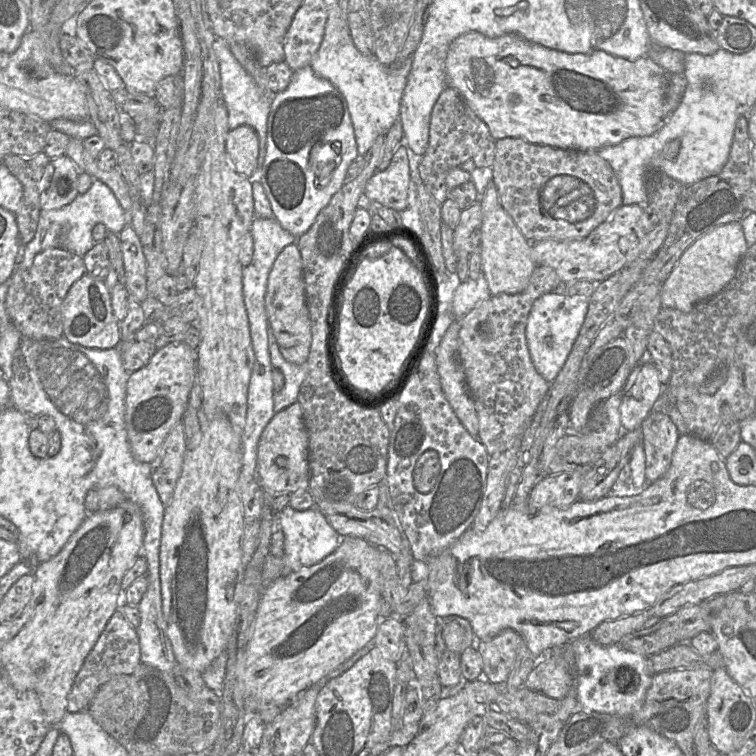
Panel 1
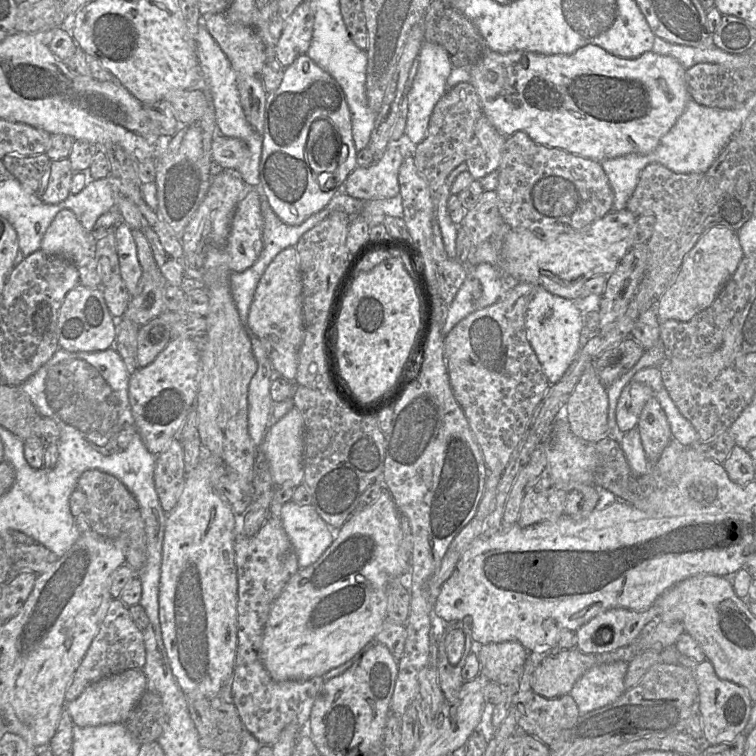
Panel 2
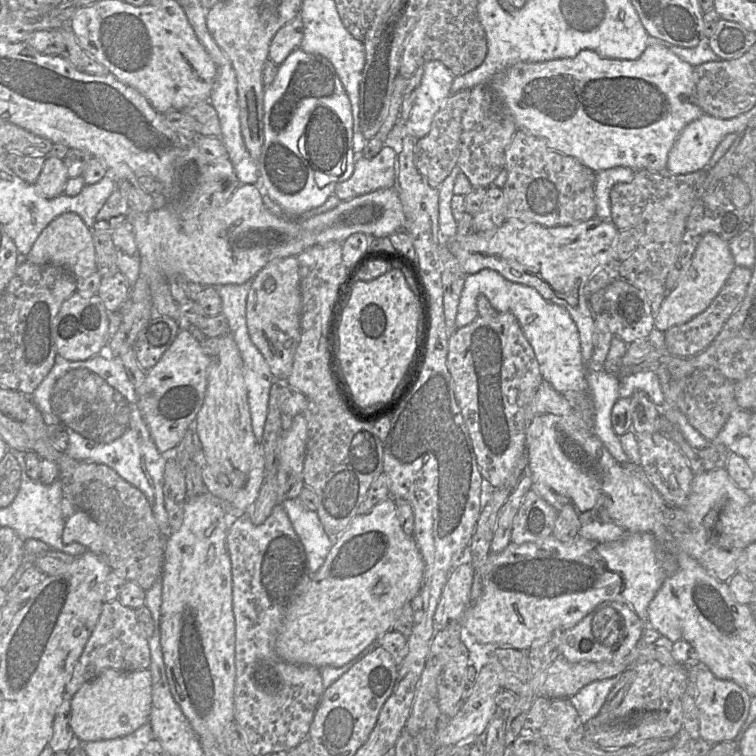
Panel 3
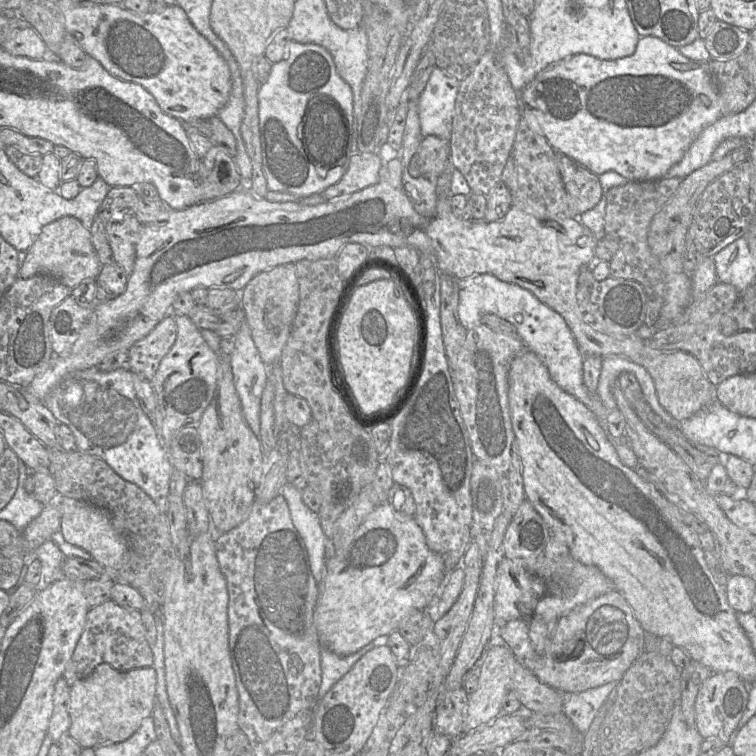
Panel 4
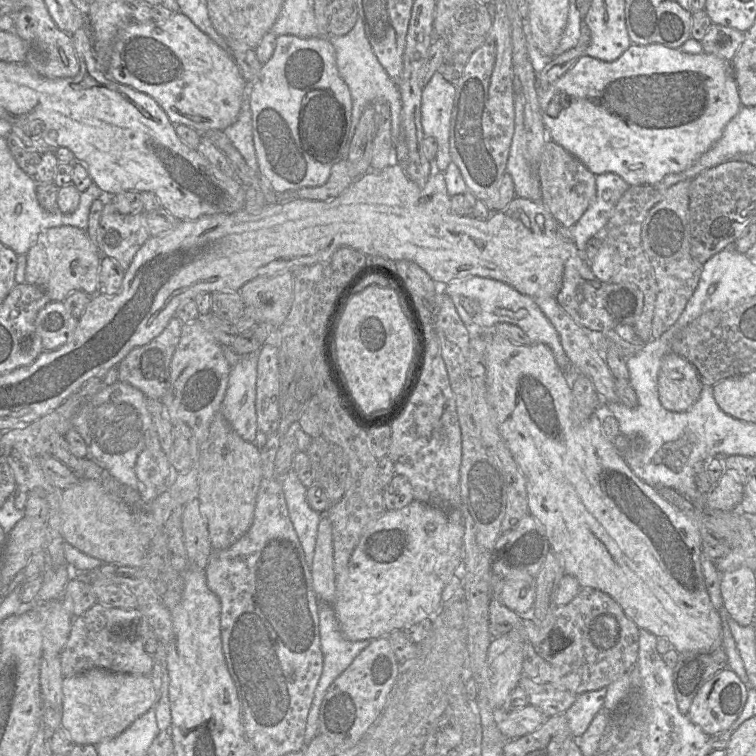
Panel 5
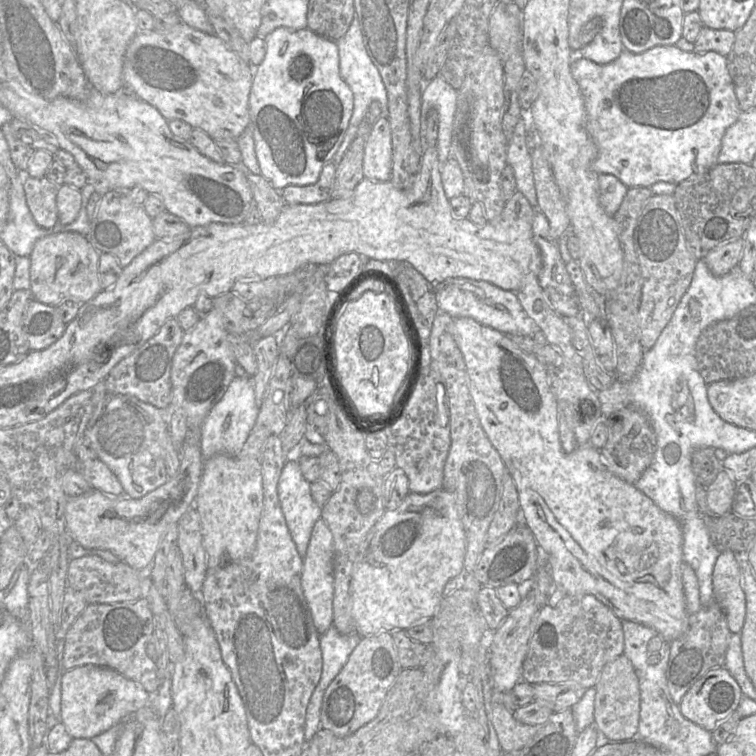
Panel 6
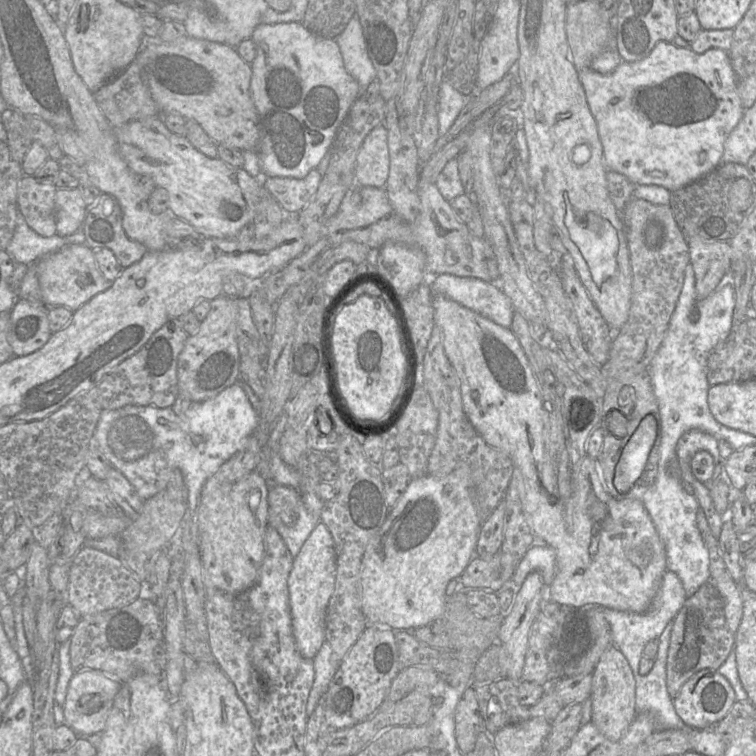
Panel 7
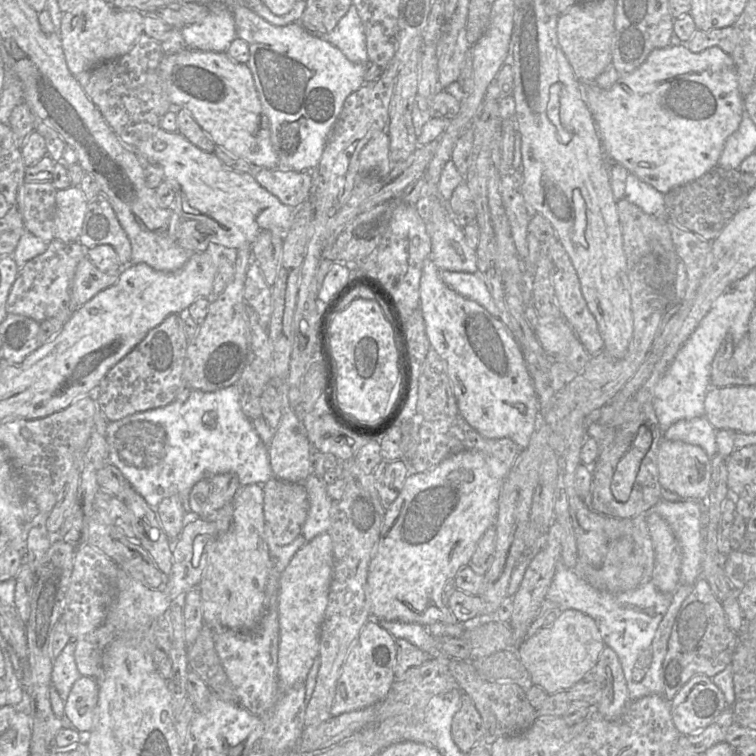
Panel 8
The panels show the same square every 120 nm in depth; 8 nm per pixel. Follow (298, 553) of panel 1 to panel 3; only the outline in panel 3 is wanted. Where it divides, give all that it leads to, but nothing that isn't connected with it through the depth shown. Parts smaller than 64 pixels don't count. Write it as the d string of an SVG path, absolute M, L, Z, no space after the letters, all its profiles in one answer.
M285 498L282 504L304 546L310 574L315 573L323 565L333 544L317 511L306 508L299 498Z

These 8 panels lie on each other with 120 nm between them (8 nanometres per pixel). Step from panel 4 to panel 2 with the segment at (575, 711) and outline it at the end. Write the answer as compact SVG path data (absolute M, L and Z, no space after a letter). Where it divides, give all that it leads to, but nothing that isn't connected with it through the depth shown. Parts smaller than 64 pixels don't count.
M628 663L599 664L587 670L570 691L579 714L584 715L616 701L626 691L624 678Z

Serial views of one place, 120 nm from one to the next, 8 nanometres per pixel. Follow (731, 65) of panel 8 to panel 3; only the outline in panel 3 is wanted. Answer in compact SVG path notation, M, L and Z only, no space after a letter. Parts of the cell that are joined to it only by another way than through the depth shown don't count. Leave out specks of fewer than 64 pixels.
M656 44L648 45L636 60L609 59L583 50L572 58L520 62L489 84L510 110L517 130L544 140L551 149L579 160L594 172L618 166L634 171L668 170L669 152L681 131L704 114L697 99L694 67L666 46Z

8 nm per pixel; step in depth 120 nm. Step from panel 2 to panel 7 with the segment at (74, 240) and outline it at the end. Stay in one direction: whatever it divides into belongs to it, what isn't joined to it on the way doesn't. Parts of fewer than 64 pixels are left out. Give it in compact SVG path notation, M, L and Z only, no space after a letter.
M69 244L35 263L42 303L47 307L63 306L76 311L96 294L111 286L100 272L94 250L86 244Z

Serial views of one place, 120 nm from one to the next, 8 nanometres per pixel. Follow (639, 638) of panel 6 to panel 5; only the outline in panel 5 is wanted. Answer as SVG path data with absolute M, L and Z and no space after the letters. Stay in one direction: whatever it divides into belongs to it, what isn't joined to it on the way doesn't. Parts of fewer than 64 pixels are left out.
M639 630L639 648L638 659L636 666L639 673L651 674L657 684L662 684L665 681L673 680L672 668L670 668L658 653L657 637L651 632Z

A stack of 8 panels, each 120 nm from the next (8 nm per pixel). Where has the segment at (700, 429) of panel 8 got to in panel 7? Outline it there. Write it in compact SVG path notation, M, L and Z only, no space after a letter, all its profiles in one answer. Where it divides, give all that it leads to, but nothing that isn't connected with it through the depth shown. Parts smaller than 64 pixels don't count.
M693 429L684 433L678 440L676 446L677 460L680 468L680 480L682 483L691 484L696 478L692 474L691 460L699 451L707 451L713 458L713 476L704 485L710 490L714 482L725 478L724 465L718 451L718 440L712 435Z

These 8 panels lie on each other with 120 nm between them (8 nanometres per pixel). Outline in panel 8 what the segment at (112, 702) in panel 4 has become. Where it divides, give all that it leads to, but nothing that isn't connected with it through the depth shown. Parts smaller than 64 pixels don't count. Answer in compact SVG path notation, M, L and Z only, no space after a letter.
M80 676L65 701L64 715L78 732L90 732L95 726L96 707L99 700L99 686L96 679Z

